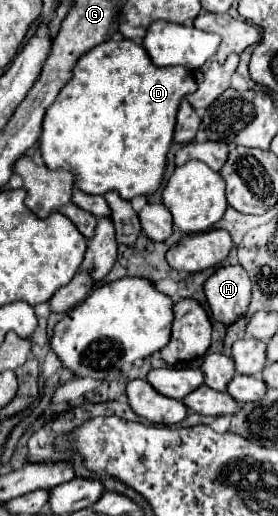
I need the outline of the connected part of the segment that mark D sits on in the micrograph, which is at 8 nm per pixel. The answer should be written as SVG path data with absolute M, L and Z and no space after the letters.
M107 40L103 46L89 50L83 60L75 64L73 80L63 86L59 98L47 110L41 134L41 154L45 166L51 170L65 168L73 174L75 186L87 194L105 194L117 190L121 198L147 196L155 192L163 180L169 144L173 142L175 116L181 100L195 92L197 84L191 70L183 66L157 68L147 50L133 40Z

